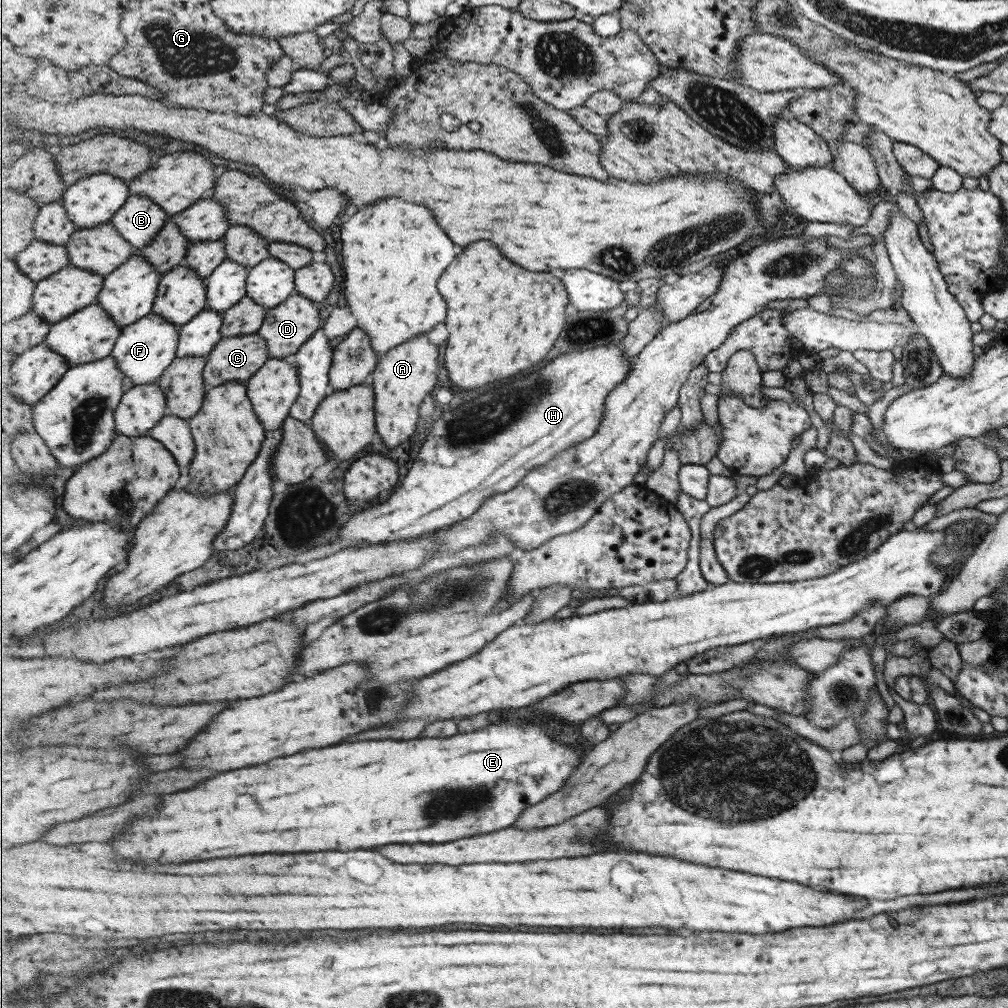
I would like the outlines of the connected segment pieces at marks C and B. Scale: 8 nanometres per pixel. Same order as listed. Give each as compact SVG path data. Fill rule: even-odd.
M259 332L223 337L214 352L206 358L204 384L209 388L217 388L229 382L249 382L269 360L268 340Z
M130 196L110 220L135 249L149 246L169 220L167 211L151 198Z

